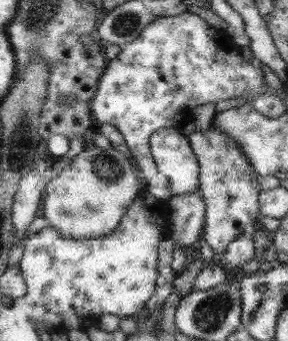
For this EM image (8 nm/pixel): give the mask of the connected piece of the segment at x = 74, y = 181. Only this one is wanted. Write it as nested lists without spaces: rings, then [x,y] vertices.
[[[98,147],[84,148],[80,154],[71,160],[71,163],[66,168],[62,169],[51,180],[52,182],[46,185],[43,192],[40,214],[64,238],[76,240],[93,240],[111,233],[118,226],[128,207],[134,202],[140,191],[130,160],[125,154],[118,152],[113,147],[107,150],[102,150]]]

